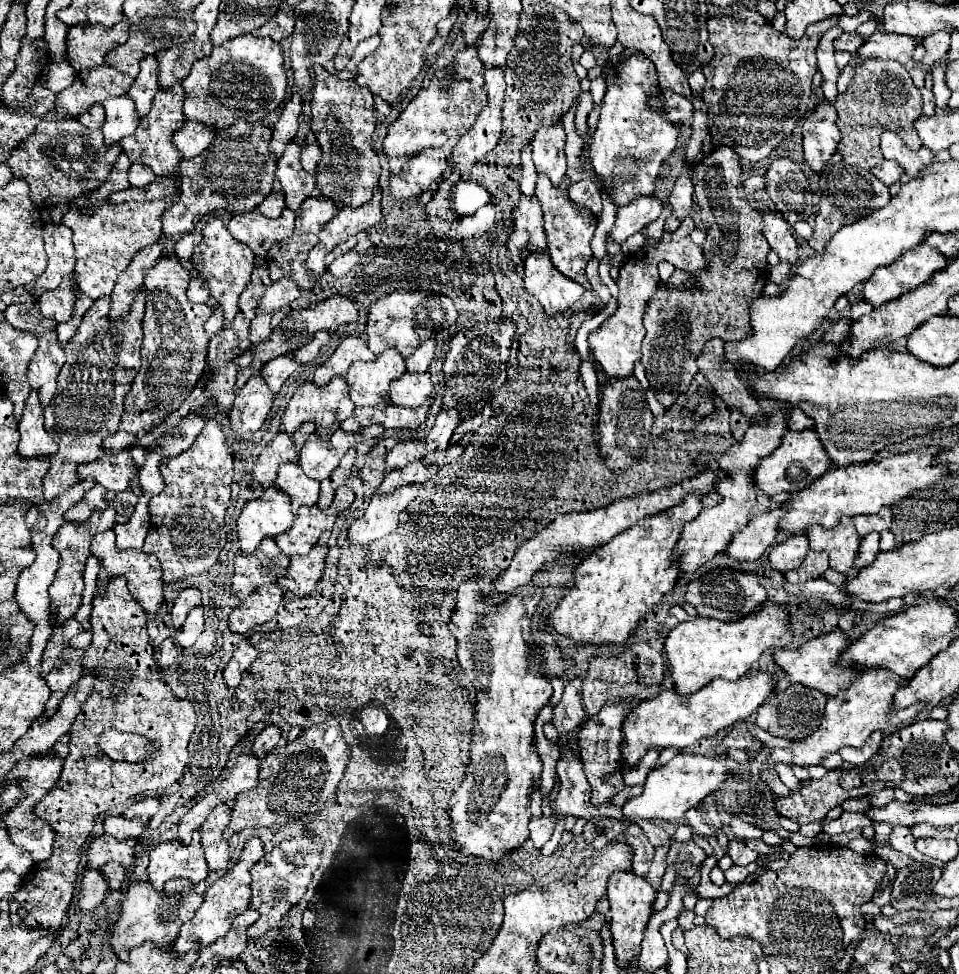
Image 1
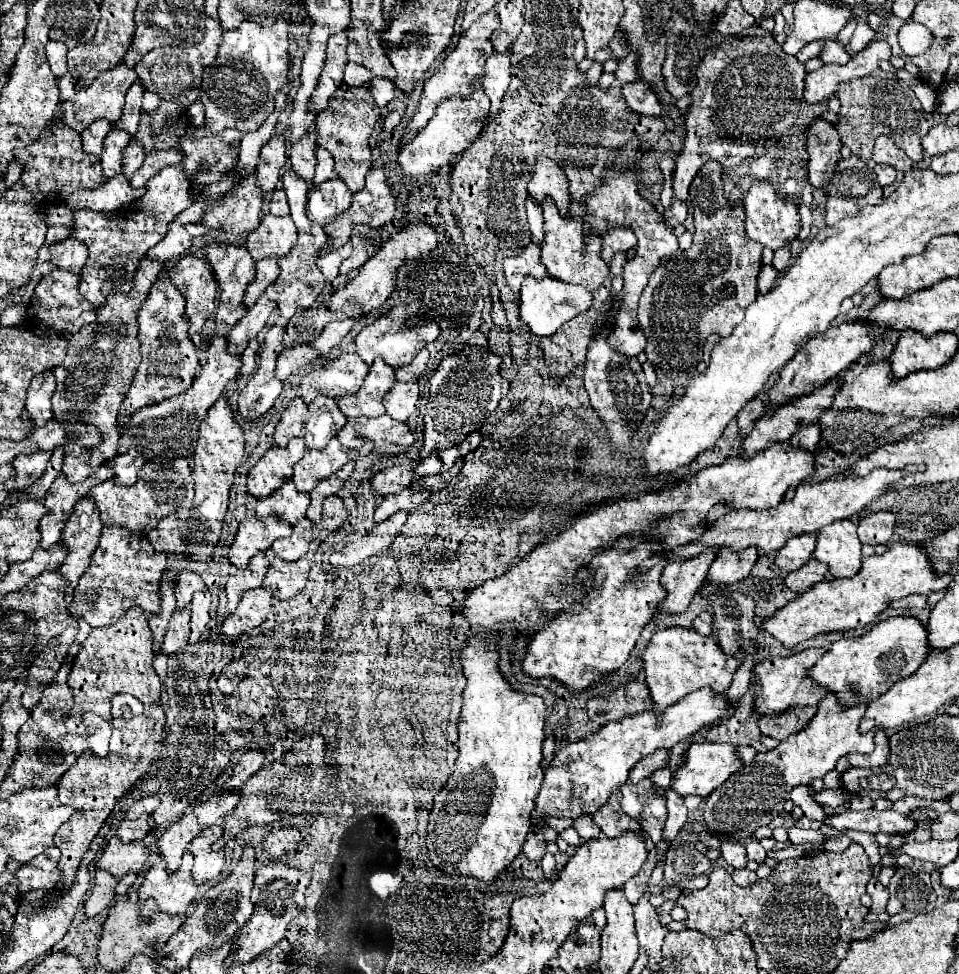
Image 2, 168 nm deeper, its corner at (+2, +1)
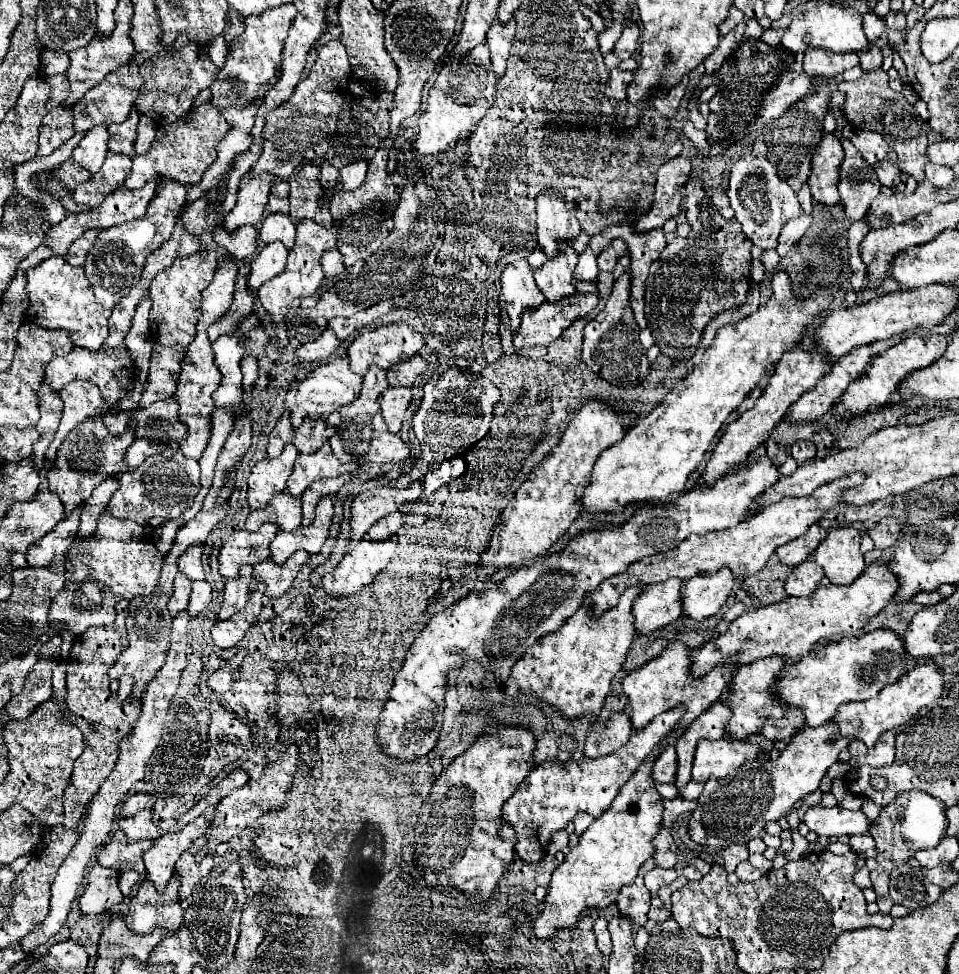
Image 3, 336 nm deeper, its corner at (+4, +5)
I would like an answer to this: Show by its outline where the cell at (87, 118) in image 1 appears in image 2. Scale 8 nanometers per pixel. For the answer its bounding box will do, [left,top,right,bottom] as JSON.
[82,120,112,158]

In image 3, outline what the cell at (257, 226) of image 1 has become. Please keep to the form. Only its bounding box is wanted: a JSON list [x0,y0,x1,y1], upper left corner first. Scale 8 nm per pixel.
[260,212,296,248]

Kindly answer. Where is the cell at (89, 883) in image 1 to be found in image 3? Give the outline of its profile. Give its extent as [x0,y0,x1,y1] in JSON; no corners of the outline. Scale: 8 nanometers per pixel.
[80,864,122,914]

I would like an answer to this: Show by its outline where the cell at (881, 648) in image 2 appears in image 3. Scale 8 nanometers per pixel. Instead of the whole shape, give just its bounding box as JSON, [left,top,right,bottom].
[774,628,906,726]

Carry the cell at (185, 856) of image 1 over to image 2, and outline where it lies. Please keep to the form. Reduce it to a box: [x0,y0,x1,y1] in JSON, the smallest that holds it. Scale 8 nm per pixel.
[138,852,200,916]

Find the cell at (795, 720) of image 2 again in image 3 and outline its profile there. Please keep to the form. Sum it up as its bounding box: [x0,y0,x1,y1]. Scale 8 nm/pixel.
[762,708,804,740]

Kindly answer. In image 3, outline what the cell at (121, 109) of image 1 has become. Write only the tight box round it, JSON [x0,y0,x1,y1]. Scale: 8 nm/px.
[72,152,132,208]

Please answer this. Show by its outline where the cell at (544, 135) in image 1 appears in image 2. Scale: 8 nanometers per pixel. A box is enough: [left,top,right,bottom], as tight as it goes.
[528,156,572,214]

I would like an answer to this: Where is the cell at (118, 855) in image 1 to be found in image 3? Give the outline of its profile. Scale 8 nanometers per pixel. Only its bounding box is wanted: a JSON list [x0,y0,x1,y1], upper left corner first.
[98,830,152,874]

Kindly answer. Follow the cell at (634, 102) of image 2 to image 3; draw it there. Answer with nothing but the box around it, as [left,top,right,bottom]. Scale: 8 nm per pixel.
[606,68,634,102]

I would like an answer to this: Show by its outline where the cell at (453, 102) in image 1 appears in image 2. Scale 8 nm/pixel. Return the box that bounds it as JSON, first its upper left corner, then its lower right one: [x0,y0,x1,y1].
[402,8,498,142]

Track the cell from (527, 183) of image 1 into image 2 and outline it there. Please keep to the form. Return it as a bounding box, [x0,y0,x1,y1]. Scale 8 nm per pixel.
[526,198,546,244]

